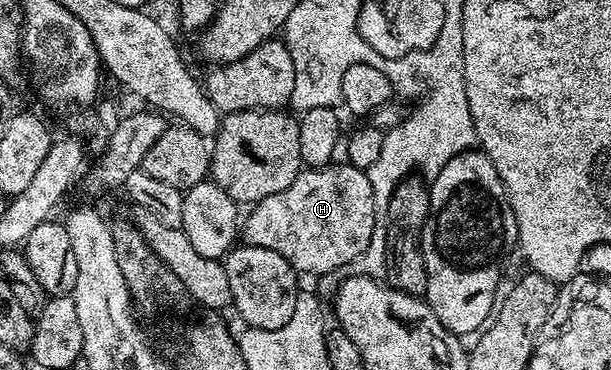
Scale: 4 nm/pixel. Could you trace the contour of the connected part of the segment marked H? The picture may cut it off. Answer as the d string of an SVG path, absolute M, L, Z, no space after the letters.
M337 164L302 168L291 187L256 202L243 217L244 244L279 251L301 275L333 275L356 257L364 258L371 235L379 228L373 188L366 170Z

